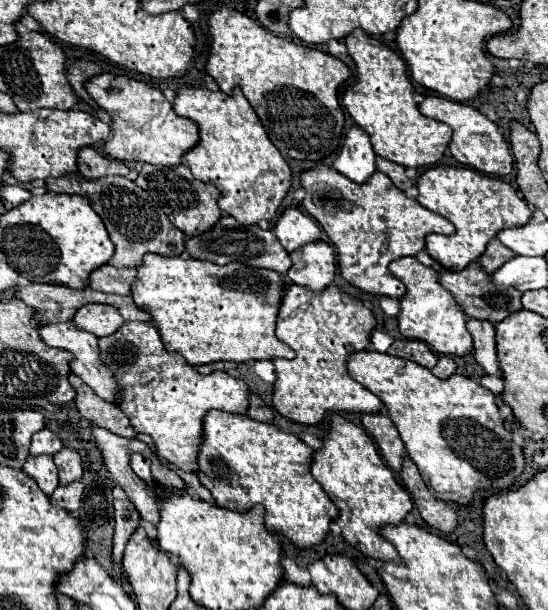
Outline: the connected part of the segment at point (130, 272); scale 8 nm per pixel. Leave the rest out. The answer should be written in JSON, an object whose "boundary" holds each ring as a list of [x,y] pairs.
{"boundary":[[[105,264],[103,268],[91,272],[91,280],[87,280],[87,286],[99,292],[125,296],[131,292],[133,280],[135,280],[135,268],[113,268]]]}

